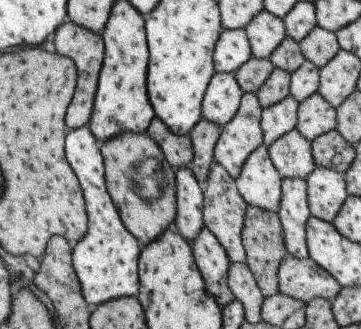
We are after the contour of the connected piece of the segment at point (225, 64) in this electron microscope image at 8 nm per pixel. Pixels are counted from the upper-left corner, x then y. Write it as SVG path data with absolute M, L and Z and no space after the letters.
M222 29L212 54L214 72L233 73L251 57L245 29Z

